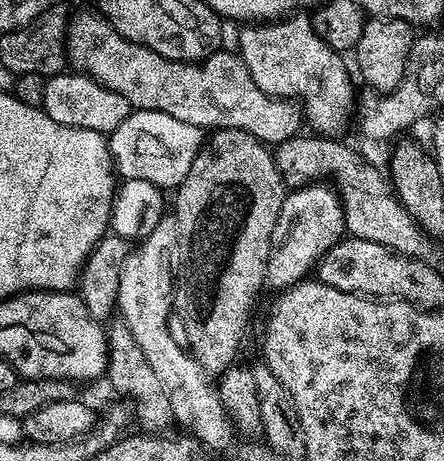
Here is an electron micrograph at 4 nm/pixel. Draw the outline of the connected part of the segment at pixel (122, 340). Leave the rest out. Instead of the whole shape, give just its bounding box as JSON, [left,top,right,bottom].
[105,320,175,433]

